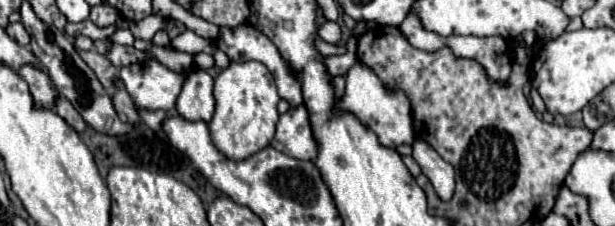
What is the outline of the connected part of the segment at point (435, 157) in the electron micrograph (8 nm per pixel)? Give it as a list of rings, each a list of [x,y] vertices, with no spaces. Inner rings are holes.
[[[421,139],[413,143],[413,159],[421,167],[421,171],[429,177],[441,201],[449,201],[453,197],[453,187],[455,187],[453,167],[447,161],[443,161],[441,155],[429,143]]]

